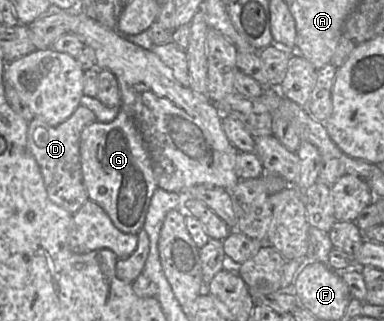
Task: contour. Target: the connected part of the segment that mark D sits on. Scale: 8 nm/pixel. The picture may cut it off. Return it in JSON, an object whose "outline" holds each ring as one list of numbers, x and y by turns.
{"outline":[[78,106,72,115,57,126,33,118,28,123,27,147,39,165,49,199,74,215,87,201,80,159,80,135,82,130,96,121,95,114,84,106]]}

